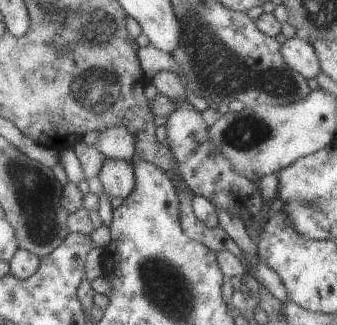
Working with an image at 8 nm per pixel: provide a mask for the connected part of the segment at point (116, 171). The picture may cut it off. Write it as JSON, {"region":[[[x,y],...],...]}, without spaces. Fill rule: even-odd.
{"region":[[[108,158],[99,177],[106,193],[123,200],[135,190],[137,184],[135,165],[127,159]]]}

